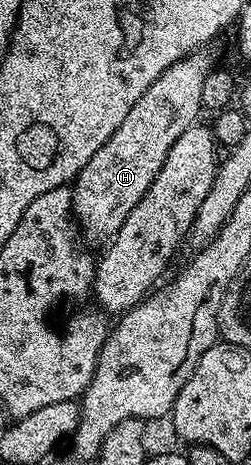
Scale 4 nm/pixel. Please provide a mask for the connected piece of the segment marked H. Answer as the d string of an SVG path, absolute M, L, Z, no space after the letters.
M199 49L185 55L176 65L172 65L148 85L144 97L132 105L128 117L124 117L120 129L108 137L100 149L92 156L92 161L80 169L72 184L72 211L76 223L90 235L103 241L109 240L124 225L128 213L136 209L140 197L148 193L148 185L156 181L168 149L176 145L176 137L184 129L199 122L202 111L200 93L208 73L215 70L216 63L209 50Z

